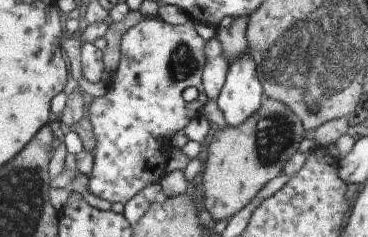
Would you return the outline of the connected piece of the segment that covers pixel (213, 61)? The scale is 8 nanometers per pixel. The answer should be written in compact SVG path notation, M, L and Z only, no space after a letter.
M215 28L216 35L207 41L207 69L204 72L203 82L204 91L206 91L206 103L217 103L219 100L222 88L227 80L231 59L227 56L223 46L223 41L218 37L218 28Z

